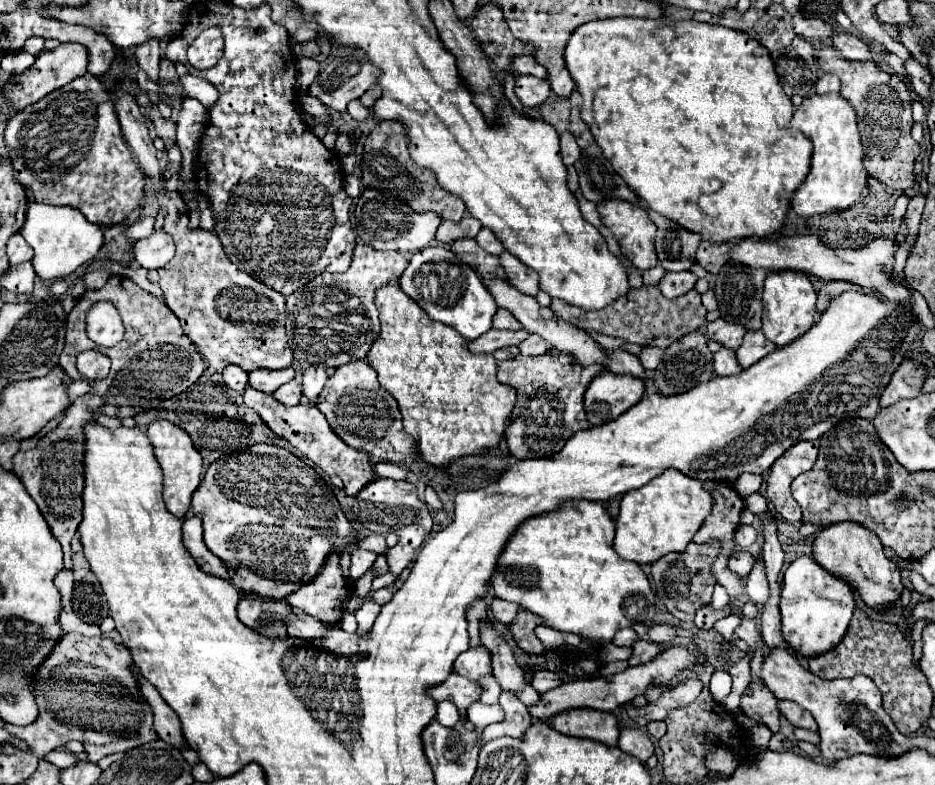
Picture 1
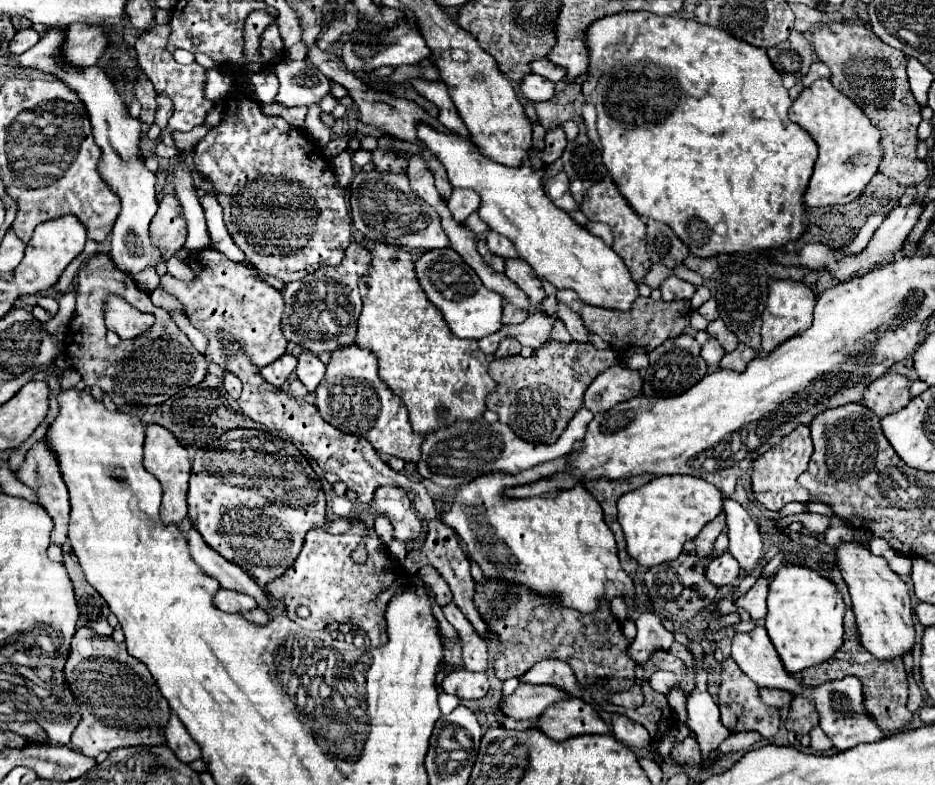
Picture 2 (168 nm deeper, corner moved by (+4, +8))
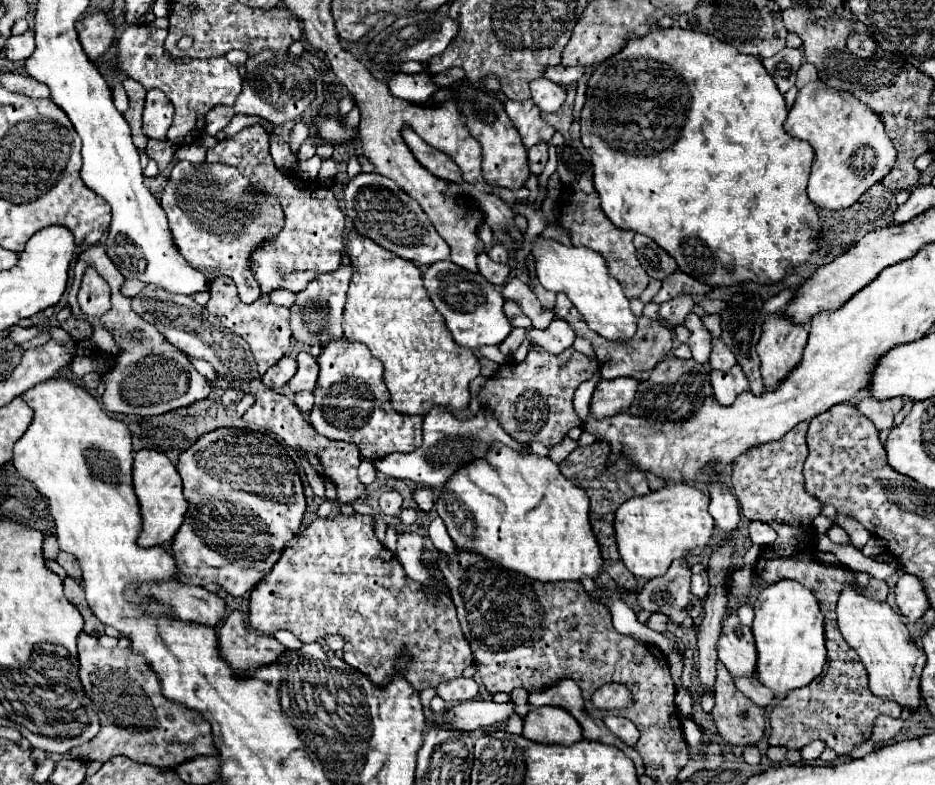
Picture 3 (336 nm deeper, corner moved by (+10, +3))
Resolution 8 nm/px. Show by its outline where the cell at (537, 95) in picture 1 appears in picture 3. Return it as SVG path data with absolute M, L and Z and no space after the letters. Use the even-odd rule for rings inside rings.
M538 78L530 84L532 100L542 112L556 112L566 100L566 88L548 78Z

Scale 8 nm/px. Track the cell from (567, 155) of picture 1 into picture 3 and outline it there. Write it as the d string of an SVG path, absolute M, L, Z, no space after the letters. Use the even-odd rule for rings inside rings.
M544 142L532 146L528 150L528 164L530 164L530 174L540 174L548 162L548 146Z

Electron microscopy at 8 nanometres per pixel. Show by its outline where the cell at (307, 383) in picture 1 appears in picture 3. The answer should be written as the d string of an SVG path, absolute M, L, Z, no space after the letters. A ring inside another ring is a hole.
M300 352L296 360L298 360L298 372L288 382L290 390L294 394L302 392L302 390L314 390L316 380L318 380L318 362L316 362L316 358L312 358L308 352Z

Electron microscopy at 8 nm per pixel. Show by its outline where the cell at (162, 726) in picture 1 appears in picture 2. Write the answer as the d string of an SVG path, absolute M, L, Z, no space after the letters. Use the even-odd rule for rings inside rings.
M174 713L168 719L168 725L164 729L164 735L166 735L166 745L184 763L190 763L194 759L200 759L200 747L196 745L196 741L192 741L192 737L188 737L188 731L184 729L184 725L180 725L180 721L178 721L178 717Z

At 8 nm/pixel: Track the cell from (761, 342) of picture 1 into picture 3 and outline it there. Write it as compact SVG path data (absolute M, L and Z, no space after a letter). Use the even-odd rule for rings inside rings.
M738 364L732 366L728 372L714 370L710 378L712 378L712 388L714 388L714 398L722 406L734 404L738 394L748 390L748 380Z

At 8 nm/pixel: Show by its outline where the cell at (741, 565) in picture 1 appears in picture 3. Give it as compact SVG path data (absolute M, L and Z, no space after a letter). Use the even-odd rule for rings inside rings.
M694 574L692 576L692 592L694 592L694 596L698 596L700 600L704 600L706 598L706 594L708 594L708 578L706 578L706 574Z

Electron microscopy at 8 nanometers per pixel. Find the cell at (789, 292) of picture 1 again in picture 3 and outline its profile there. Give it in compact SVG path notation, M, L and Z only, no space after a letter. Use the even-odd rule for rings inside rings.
M782 314L766 316L762 338L756 348L762 362L760 370L766 390L774 390L774 386L786 380L786 376L802 362L806 342L808 342L806 326L798 326L782 318Z

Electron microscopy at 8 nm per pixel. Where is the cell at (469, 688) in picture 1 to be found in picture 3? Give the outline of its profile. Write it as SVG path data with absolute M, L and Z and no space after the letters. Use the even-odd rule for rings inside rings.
M458 678L436 688L436 694L446 702L466 702L478 696L478 684L472 678Z

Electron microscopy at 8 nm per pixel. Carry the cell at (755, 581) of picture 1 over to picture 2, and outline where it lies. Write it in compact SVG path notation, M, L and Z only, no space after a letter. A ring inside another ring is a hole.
M724 499L726 525L730 537L730 553L736 557L740 567L756 567L762 559L762 537L758 525L748 511L734 499Z

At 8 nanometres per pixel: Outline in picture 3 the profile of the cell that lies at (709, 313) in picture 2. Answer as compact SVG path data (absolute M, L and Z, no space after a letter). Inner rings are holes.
M706 314L706 316L702 318L702 322L704 322L704 326L712 332L714 338L718 338L718 336L722 334L722 318L720 318L720 316L716 316L716 314Z

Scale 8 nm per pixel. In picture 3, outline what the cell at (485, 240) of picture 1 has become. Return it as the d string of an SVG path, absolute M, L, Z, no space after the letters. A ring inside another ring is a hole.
M494 244L494 246L490 246L488 248L488 252L486 252L494 262L508 262L508 252L506 252L506 248L502 246L502 244Z

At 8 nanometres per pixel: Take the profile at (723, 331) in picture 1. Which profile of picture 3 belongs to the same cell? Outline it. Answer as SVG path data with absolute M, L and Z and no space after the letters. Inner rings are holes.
M714 338L714 348L710 354L712 370L730 370L734 364L736 364L734 352L720 338Z

